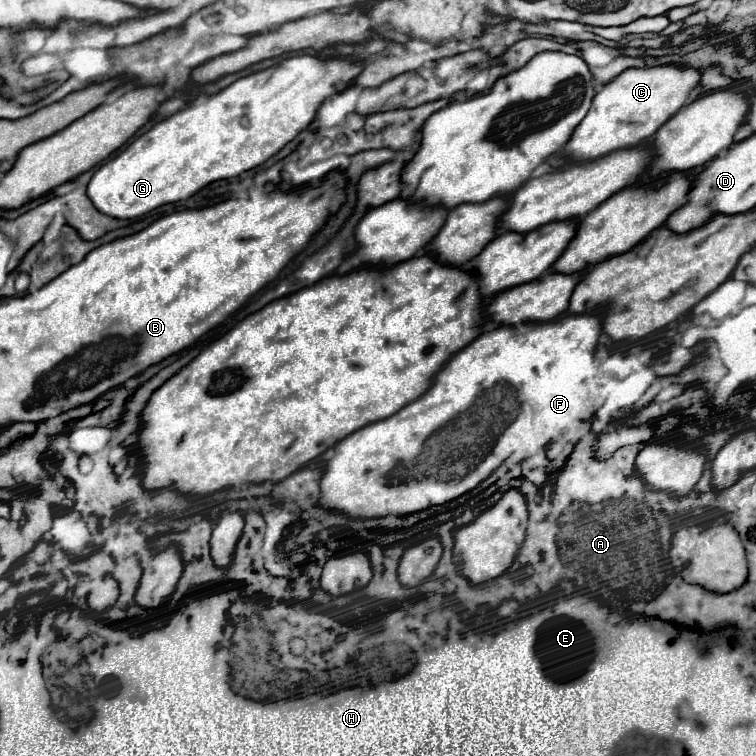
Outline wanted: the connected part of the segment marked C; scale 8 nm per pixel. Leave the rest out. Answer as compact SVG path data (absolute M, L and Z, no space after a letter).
M664 64L624 70L594 96L590 112L564 146L564 156L568 156L570 162L596 160L618 148L630 148L650 140L654 132L688 102L692 90L700 86L700 80L702 72L692 66Z

